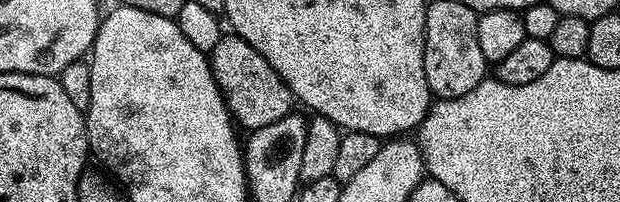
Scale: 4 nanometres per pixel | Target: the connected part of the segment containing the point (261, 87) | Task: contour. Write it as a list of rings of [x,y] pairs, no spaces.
[[[229,31],[222,35],[208,58],[215,83],[229,108],[229,116],[242,130],[267,127],[267,123],[275,123],[275,119],[283,119],[294,112],[295,98],[287,83],[283,83],[279,71],[275,71],[275,67],[271,67],[271,63],[267,63],[267,59],[263,59],[263,55],[239,34]]]

